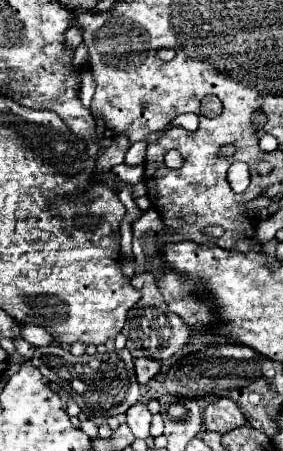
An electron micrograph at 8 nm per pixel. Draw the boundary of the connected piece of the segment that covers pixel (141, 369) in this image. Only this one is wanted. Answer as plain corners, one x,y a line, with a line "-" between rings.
136,358
134,362
134,370
136,370
136,380
140,384
146,384
154,374
160,372
160,362
152,360
152,358

